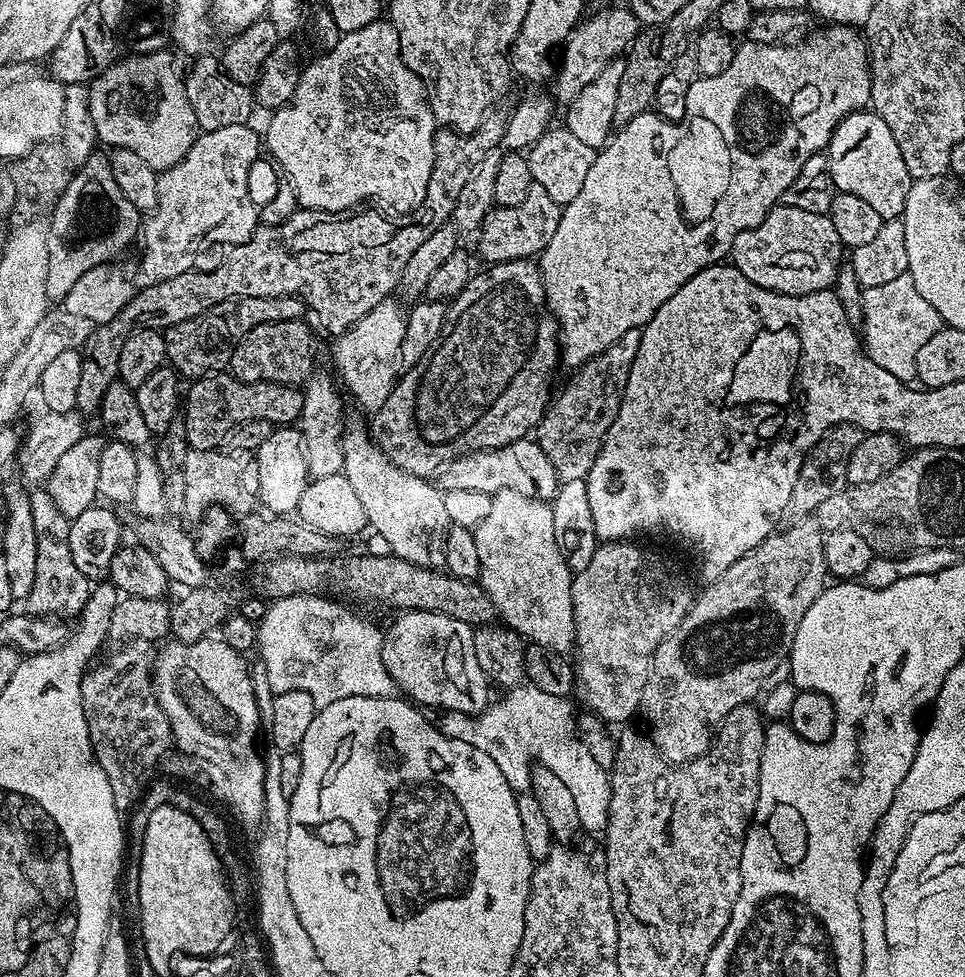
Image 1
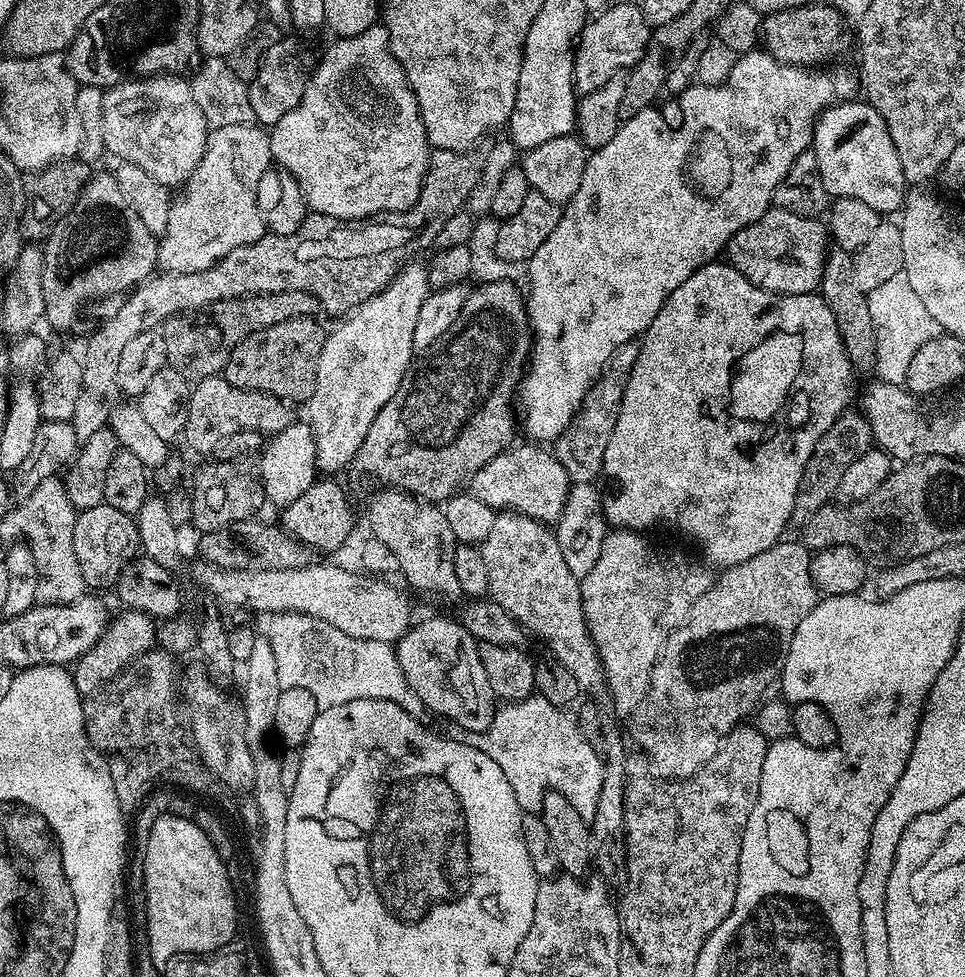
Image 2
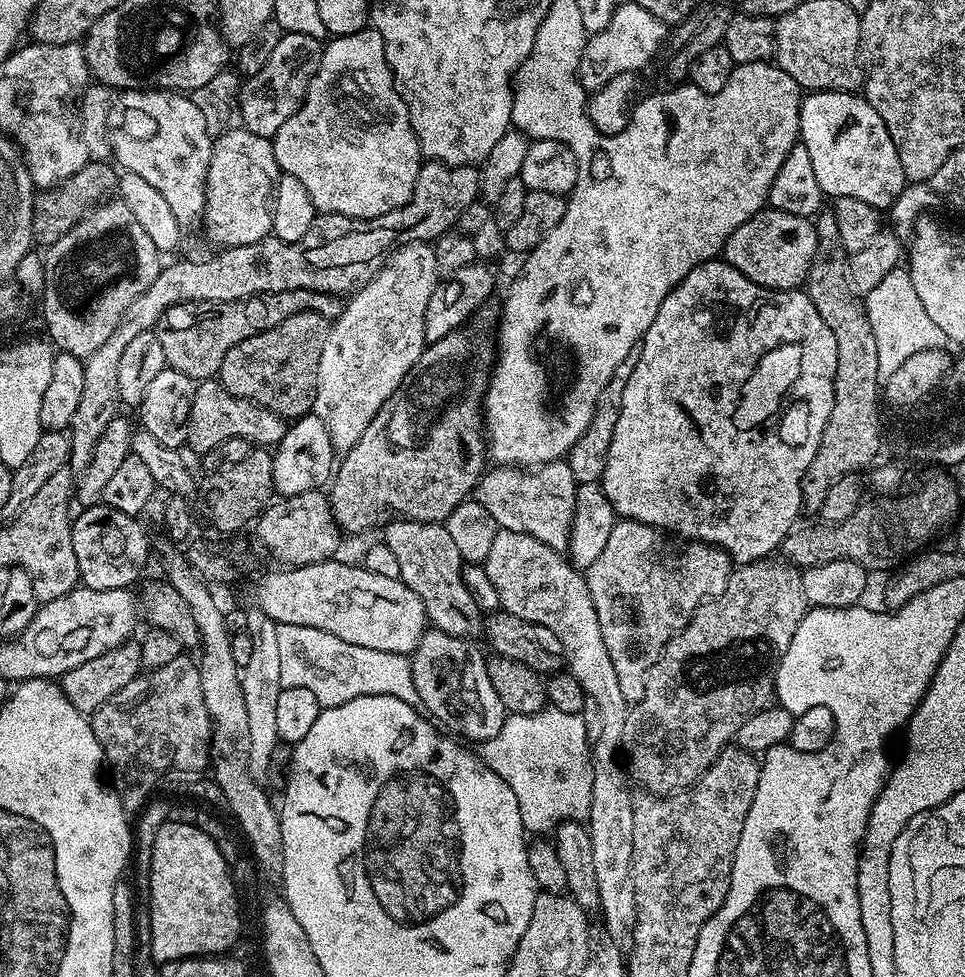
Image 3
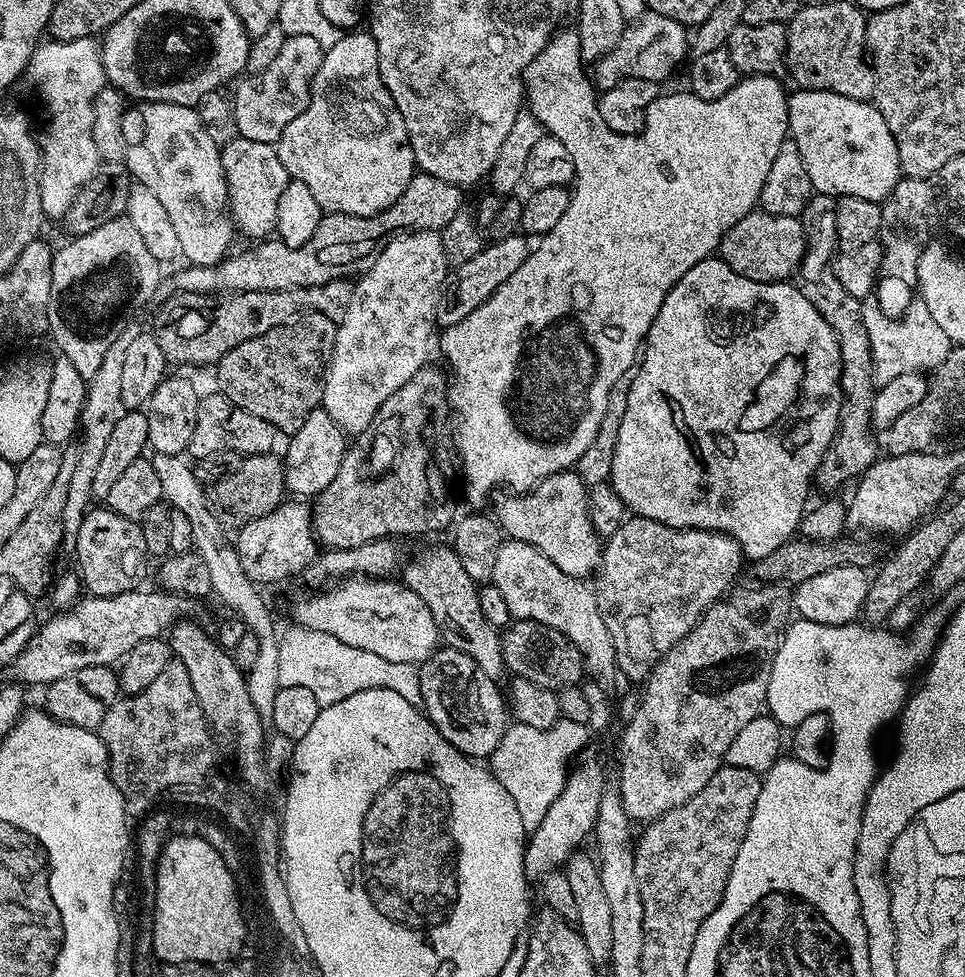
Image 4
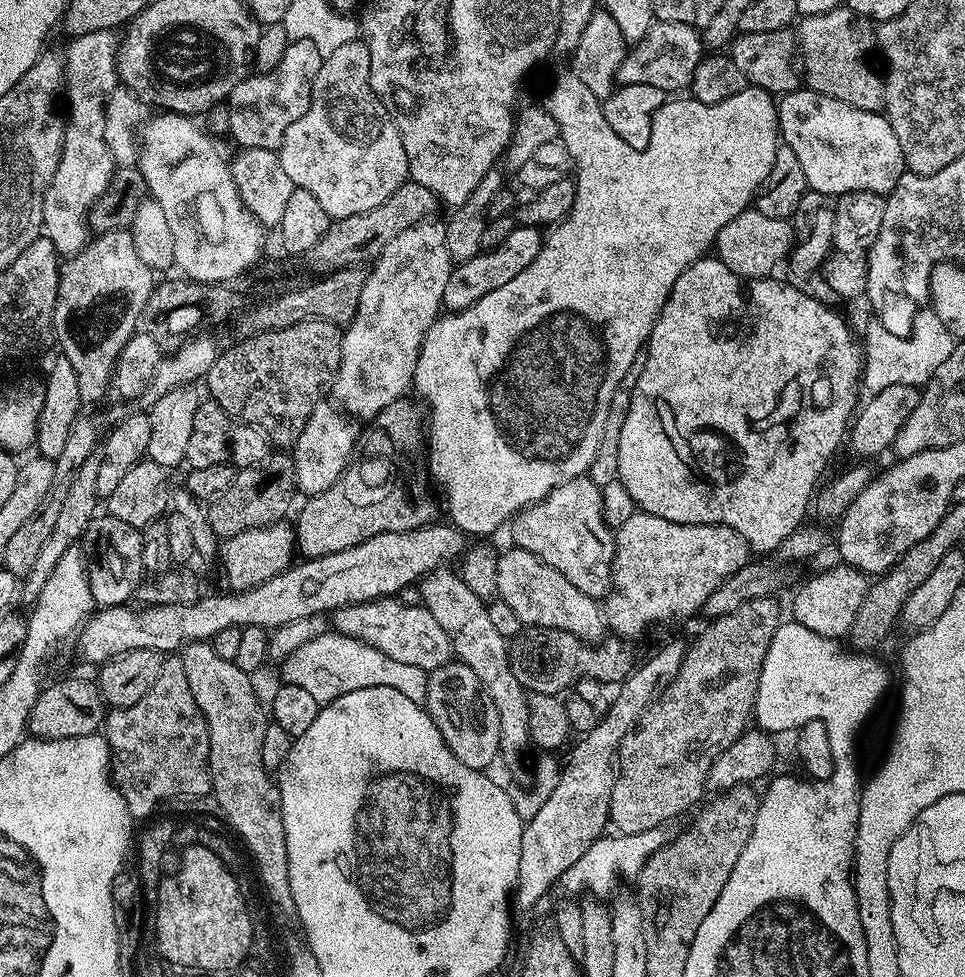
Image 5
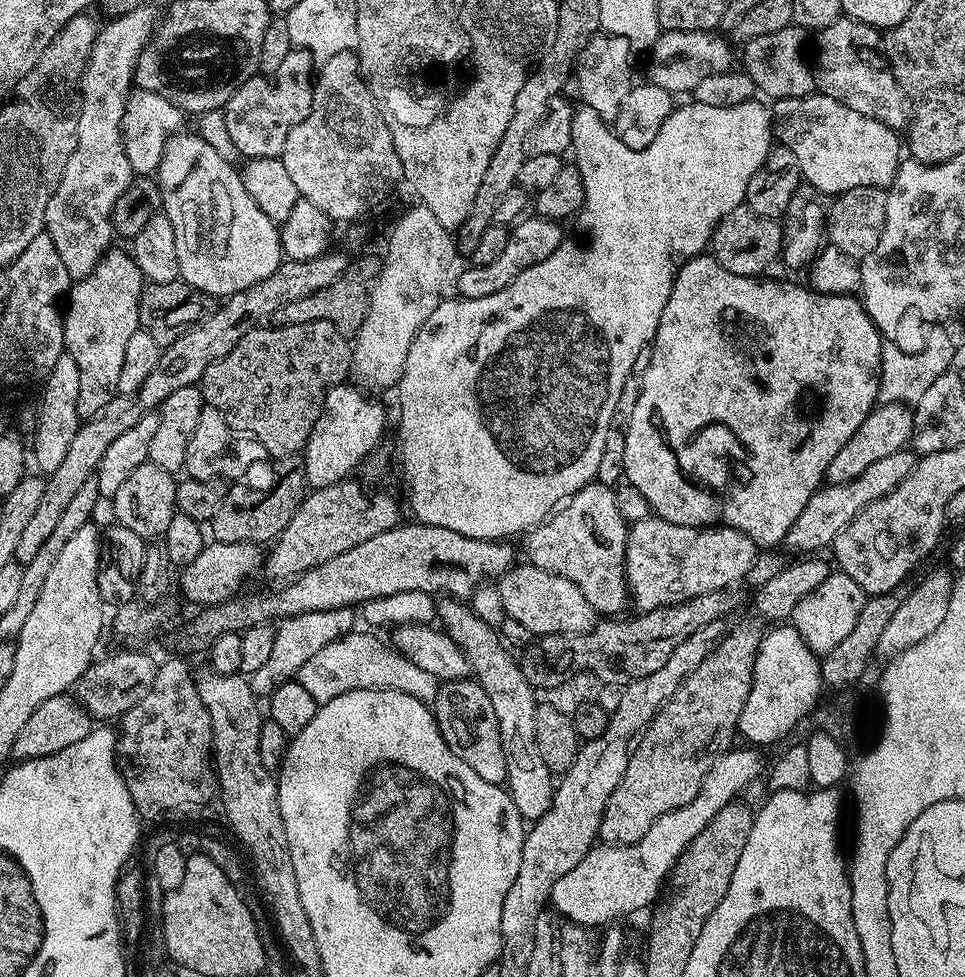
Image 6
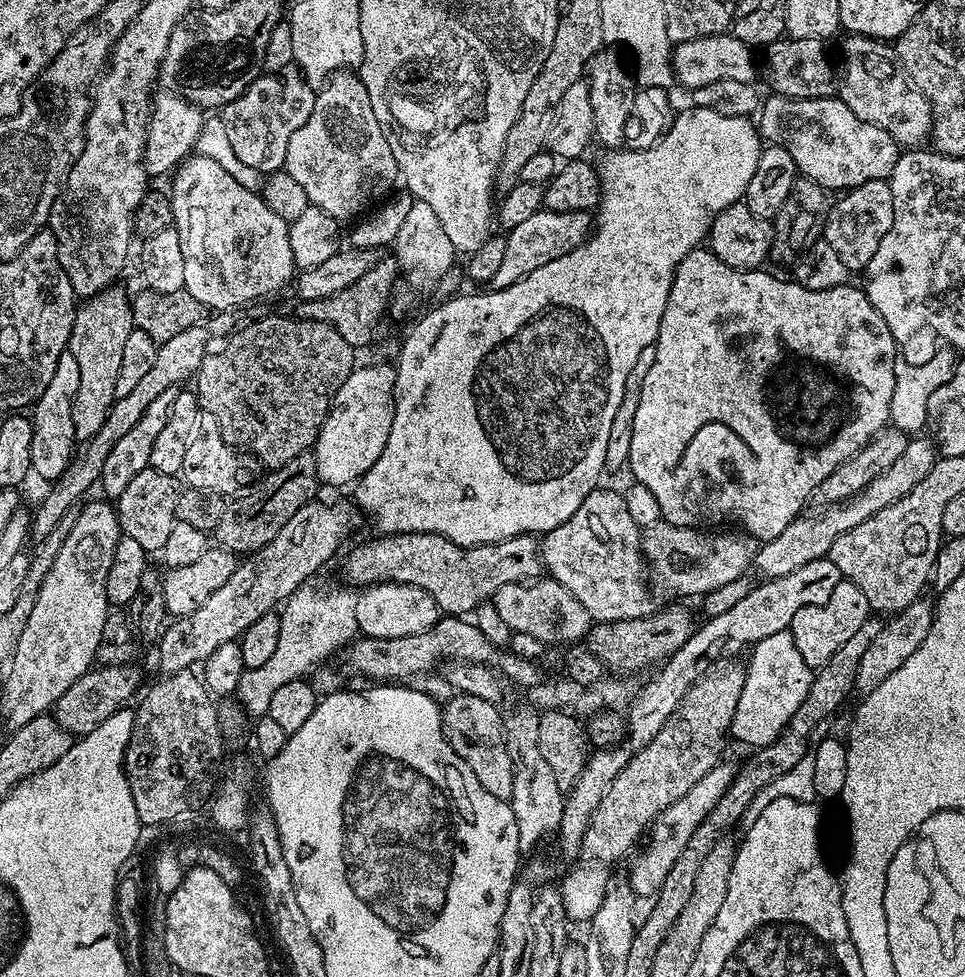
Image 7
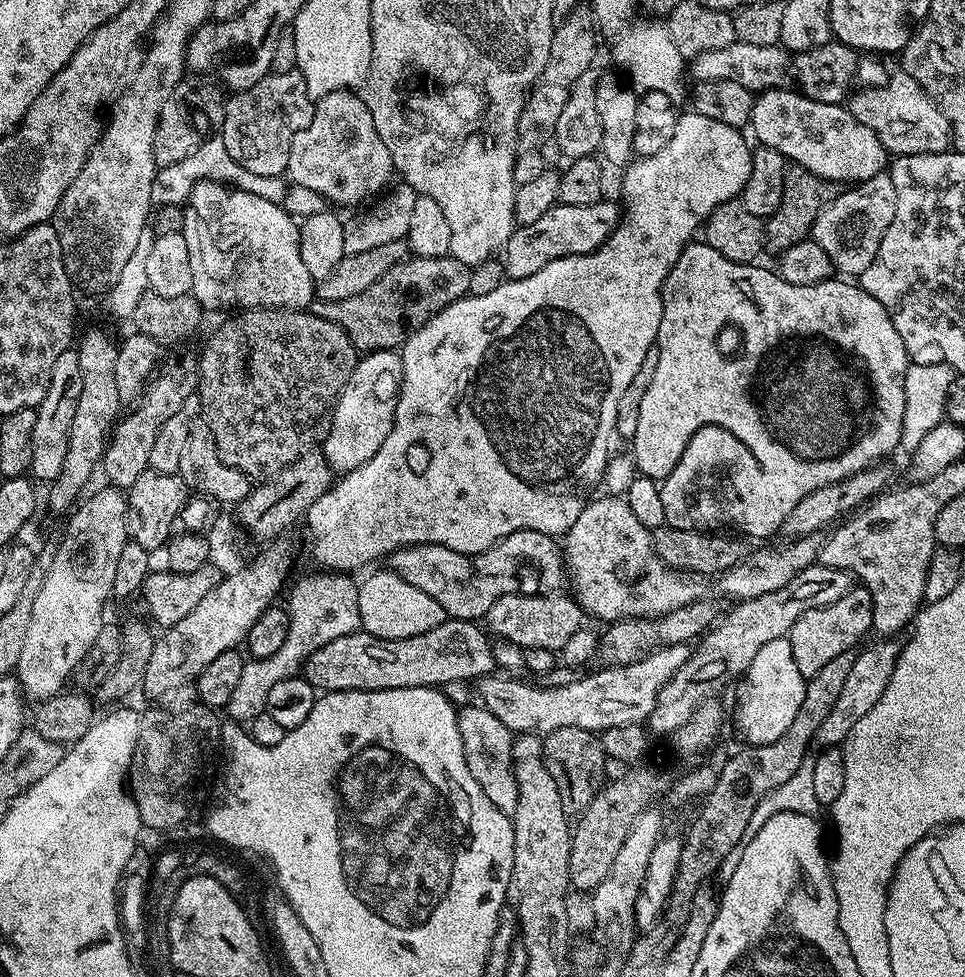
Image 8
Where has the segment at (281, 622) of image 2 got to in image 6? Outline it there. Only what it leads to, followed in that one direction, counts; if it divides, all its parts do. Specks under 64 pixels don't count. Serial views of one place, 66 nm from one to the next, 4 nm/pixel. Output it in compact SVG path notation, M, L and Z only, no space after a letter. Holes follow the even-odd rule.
M353 630L349 634L337 638L336 641L330 642L329 645L322 647L322 650L311 655L301 666L298 673L300 685L313 696L317 705L330 702L334 698L338 698L338 694L346 694L350 690L398 690L402 694L410 694L410 698L418 698L418 702L431 705L432 701L436 699L436 692L440 689L441 681L436 680L434 674L422 670L422 666L414 666L414 662L410 662L408 657L402 655L395 647L387 648L378 637L371 636L371 634L376 634L368 632Z

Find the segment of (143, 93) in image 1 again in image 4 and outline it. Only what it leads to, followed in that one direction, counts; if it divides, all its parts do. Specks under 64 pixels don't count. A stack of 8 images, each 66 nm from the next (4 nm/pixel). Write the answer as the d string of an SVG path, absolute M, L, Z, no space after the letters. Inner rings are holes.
M140 102L132 107L125 111L122 120L123 163L132 173L133 181L146 186L146 190L151 190L158 202L162 202L170 223L178 233L180 256L188 259L185 261L189 265L209 268L212 264L219 264L233 247L232 232L234 233L232 218L228 215L228 187L222 170L221 145L216 144L207 134L196 108L170 102Z

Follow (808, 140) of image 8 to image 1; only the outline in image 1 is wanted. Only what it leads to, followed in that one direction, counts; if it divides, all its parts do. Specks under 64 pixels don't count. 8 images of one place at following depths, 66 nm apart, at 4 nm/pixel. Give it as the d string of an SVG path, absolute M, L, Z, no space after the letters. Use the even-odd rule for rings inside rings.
M871 110L852 112L836 125L826 149L830 178L837 192L862 198L883 220L899 220L904 215L906 194L910 194L913 179L902 162L902 150L890 134L890 126Z

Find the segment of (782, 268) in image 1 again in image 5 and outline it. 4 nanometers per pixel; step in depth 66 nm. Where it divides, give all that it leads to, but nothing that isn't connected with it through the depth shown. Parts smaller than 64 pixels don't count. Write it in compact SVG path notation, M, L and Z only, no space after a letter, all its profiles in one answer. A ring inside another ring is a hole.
M749 210L730 218L716 236L715 255L734 274L750 280L759 280L773 275L776 267L787 261L794 237L791 223L778 218L766 218L761 212Z

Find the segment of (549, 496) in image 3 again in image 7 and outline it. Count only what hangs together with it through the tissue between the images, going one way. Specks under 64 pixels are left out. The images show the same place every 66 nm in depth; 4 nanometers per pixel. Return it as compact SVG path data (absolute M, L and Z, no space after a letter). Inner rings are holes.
M596 487L584 499L582 506L578 506L578 510L570 514L566 522L562 522L554 530L543 533L538 547L547 575L557 580L562 586L566 586L566 590L570 590L570 594L574 594L574 598L582 602L586 614L590 614L593 621L609 624L649 616L657 611L658 604L652 601L652 592L648 589L644 551L640 548L642 529L635 524L634 519L630 518L623 495L619 491L611 492L610 489L604 487Z

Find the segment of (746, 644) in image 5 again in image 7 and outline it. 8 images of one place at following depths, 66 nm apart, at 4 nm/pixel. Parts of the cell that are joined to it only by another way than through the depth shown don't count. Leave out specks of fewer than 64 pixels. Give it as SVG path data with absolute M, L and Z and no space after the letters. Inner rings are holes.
M724 658L713 664L703 676L699 676L694 681L686 698L682 698L678 710L666 722L666 726L662 726L662 730L654 734L654 742L650 742L642 751L634 752L630 762L626 762L626 766L618 774L618 778L610 782L583 835L580 847L583 861L607 866L606 864L626 855L641 834L643 837L647 828L662 810L689 793L694 784L701 781L704 774L721 762L725 755L723 754L724 743L729 743L730 740L734 710L738 710L738 698L742 694L745 671L745 665L739 659Z

